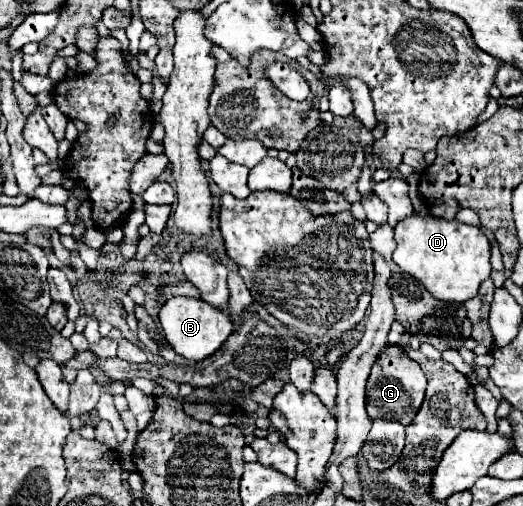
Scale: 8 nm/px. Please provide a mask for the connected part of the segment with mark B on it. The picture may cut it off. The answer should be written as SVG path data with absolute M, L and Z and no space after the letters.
M176 296L170 298L162 310L160 310L160 324L164 338L172 346L172 350L192 362L200 362L208 356L212 356L224 342L226 338L234 332L234 322L226 310L220 310L216 306L208 306L204 300L194 300L186 296Z

